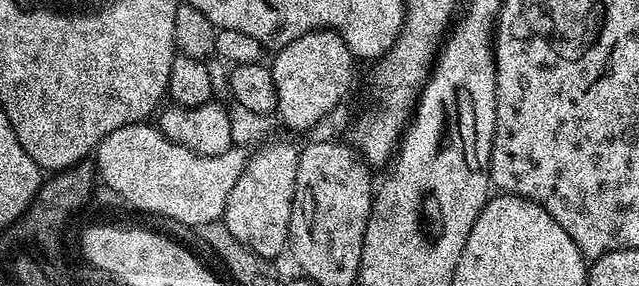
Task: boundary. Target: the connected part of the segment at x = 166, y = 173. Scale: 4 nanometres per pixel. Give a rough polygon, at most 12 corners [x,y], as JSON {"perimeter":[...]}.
{"perimeter":[[153,123],[124,125],[96,172],[150,214],[222,220],[250,154],[199,155]]}

